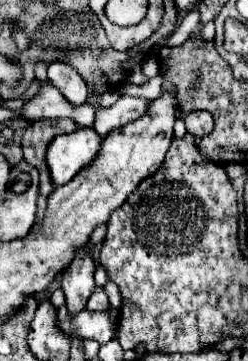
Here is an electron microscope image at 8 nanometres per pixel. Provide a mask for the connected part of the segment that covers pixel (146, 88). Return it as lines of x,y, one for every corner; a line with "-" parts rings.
149,79
145,85
136,86
130,83
124,84
119,88
120,96
129,95
133,97
141,97
143,99
157,99
161,95
161,85
163,79

